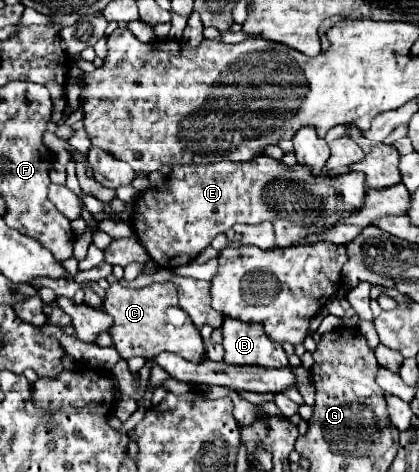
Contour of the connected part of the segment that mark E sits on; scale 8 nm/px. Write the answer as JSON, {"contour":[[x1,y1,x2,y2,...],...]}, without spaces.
{"contour":[[268,156,248,162,210,162,174,166,164,190,146,190,134,202,130,226,160,268,192,262,214,236,234,224,272,222,276,246,290,246,316,230,334,226,364,202,364,174,348,172,338,178,312,178,304,166,286,166]]}

